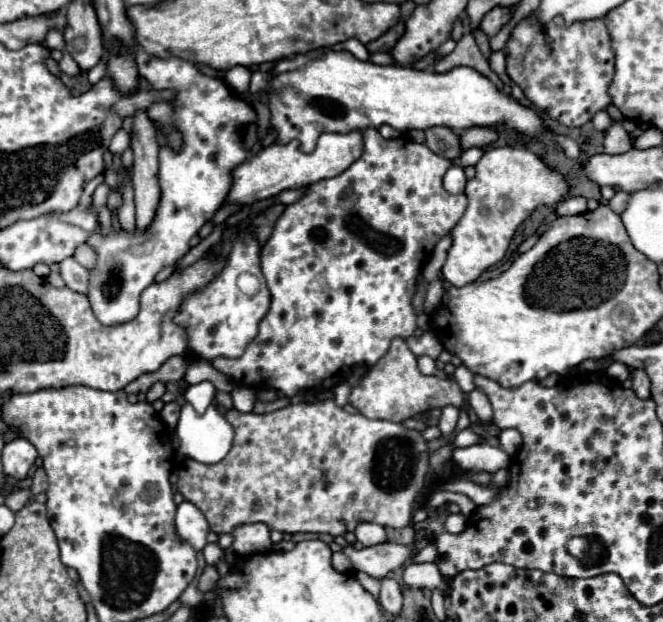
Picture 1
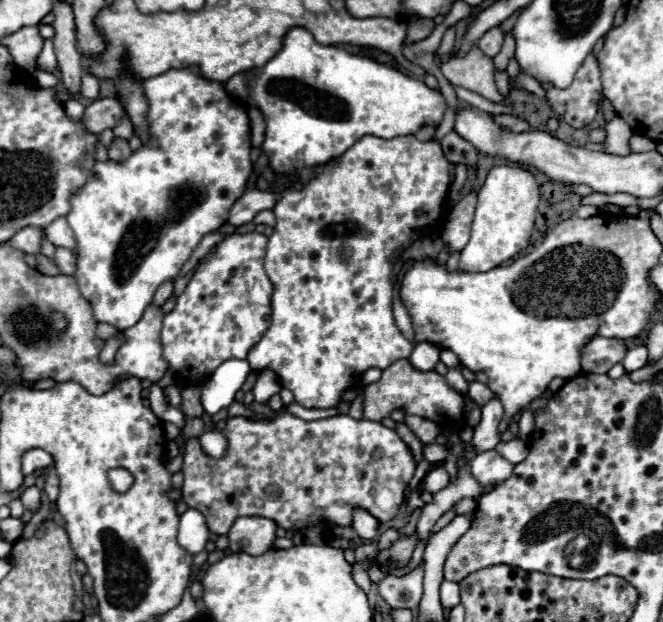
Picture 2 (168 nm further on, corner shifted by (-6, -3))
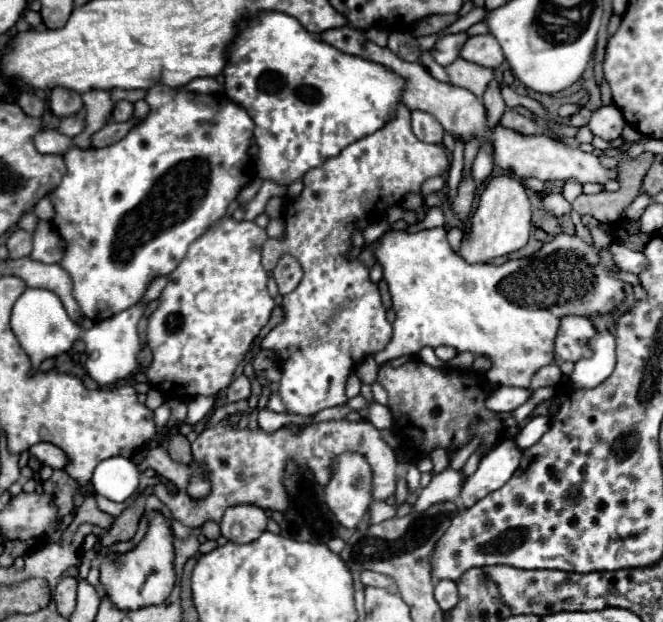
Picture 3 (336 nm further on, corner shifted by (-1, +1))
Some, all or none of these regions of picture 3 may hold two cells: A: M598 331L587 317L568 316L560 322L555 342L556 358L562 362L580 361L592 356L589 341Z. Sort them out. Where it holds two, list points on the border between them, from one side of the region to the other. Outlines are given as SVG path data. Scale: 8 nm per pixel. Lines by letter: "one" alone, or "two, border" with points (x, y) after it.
A: one

